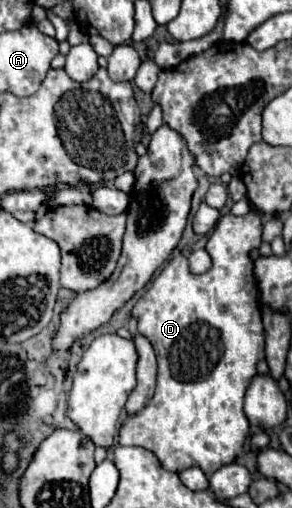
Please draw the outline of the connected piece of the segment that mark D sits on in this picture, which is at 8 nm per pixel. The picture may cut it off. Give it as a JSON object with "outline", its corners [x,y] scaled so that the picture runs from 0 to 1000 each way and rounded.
{"outline":[[[853,417],[839,425],[764,421],[702,484],[729,512],[723,531],[668,543],[647,535],[640,508],[606,500],[572,524],[558,524],[545,543],[455,606],[455,622],[476,630],[476,657],[503,661],[531,685],[545,732],[531,780],[483,811],[428,823],[408,843],[408,874],[517,886],[565,925],[620,929],[675,917],[702,937],[723,937],[757,917],[805,909],[853,854],[853,827],[832,815],[832,780],[860,744],[880,736],[880,713],[908,701],[887,575],[866,543],[866,512],[853,504],[853,496],[887,488],[887,480],[894,429],[880,417]]]}

